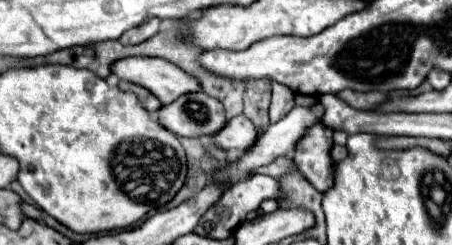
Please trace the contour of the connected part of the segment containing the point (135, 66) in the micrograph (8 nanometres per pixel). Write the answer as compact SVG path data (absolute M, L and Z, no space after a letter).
M124 57L112 63L112 75L120 81L136 83L156 95L164 105L176 97L200 91L200 83L180 67L160 57Z

